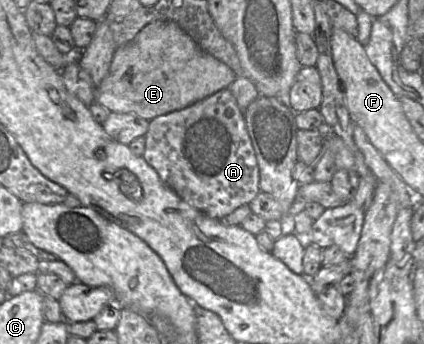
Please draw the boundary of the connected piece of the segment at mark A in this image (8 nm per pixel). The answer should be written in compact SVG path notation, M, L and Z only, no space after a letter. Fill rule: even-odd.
M226 88L181 110L155 117L149 121L145 134L144 160L157 172L161 181L184 202L220 220L243 205L248 205L260 191L257 157L247 132L243 111Z

